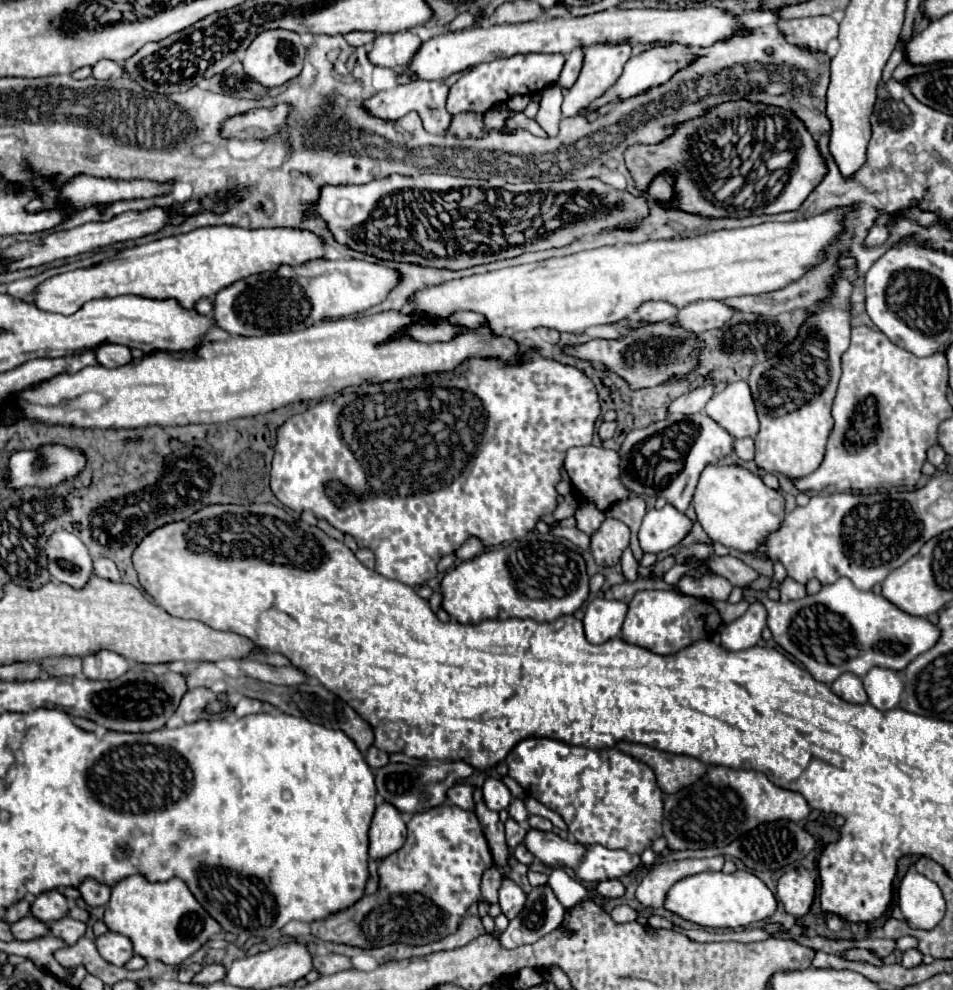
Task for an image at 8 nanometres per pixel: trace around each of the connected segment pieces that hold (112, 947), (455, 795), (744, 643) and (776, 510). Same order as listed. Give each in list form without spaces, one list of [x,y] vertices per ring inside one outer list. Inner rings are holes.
[[[107,932],[103,936],[97,938],[97,950],[99,954],[115,964],[115,966],[125,966],[131,958],[133,958],[133,942],[123,936],[123,934],[117,934],[117,932]]]
[[[459,784],[459,786],[455,786],[455,788],[451,788],[451,790],[447,792],[449,802],[451,802],[451,804],[457,804],[457,806],[461,806],[461,808],[465,808],[465,810],[473,810],[473,808],[475,808],[473,790],[475,790],[475,786]]]
[[[753,602],[749,610],[733,620],[731,624],[725,624],[719,632],[719,644],[725,650],[745,650],[755,646],[761,640],[761,632],[765,628],[767,612],[761,602]]]
[[[711,464],[701,472],[693,506],[697,522],[703,526],[711,542],[719,542],[741,554],[753,554],[767,542],[771,532],[781,528],[785,518],[785,500],[779,490],[767,488],[759,476],[739,466]]]

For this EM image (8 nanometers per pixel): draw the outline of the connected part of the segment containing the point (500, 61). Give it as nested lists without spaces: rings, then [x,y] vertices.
[[[515,54],[511,58],[497,58],[477,64],[461,74],[461,78],[449,88],[447,112],[489,112],[497,104],[507,102],[515,94],[535,94],[557,82],[563,68],[563,54]]]

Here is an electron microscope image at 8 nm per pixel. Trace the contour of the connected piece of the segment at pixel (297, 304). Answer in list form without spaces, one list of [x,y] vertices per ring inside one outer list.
[[[309,260],[299,266],[283,264],[275,272],[243,278],[213,298],[213,320],[225,332],[237,336],[263,336],[297,332],[327,318],[359,314],[385,300],[397,284],[397,272],[381,264],[359,260]]]

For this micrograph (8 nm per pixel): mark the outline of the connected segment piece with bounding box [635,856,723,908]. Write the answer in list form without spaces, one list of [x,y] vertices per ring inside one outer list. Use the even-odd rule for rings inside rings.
[[[723,856],[713,858],[689,858],[689,860],[671,860],[661,862],[653,870],[647,872],[647,876],[637,886],[635,898],[649,908],[661,908],[665,892],[675,884],[677,880],[705,872],[705,870],[721,870],[723,868]]]

